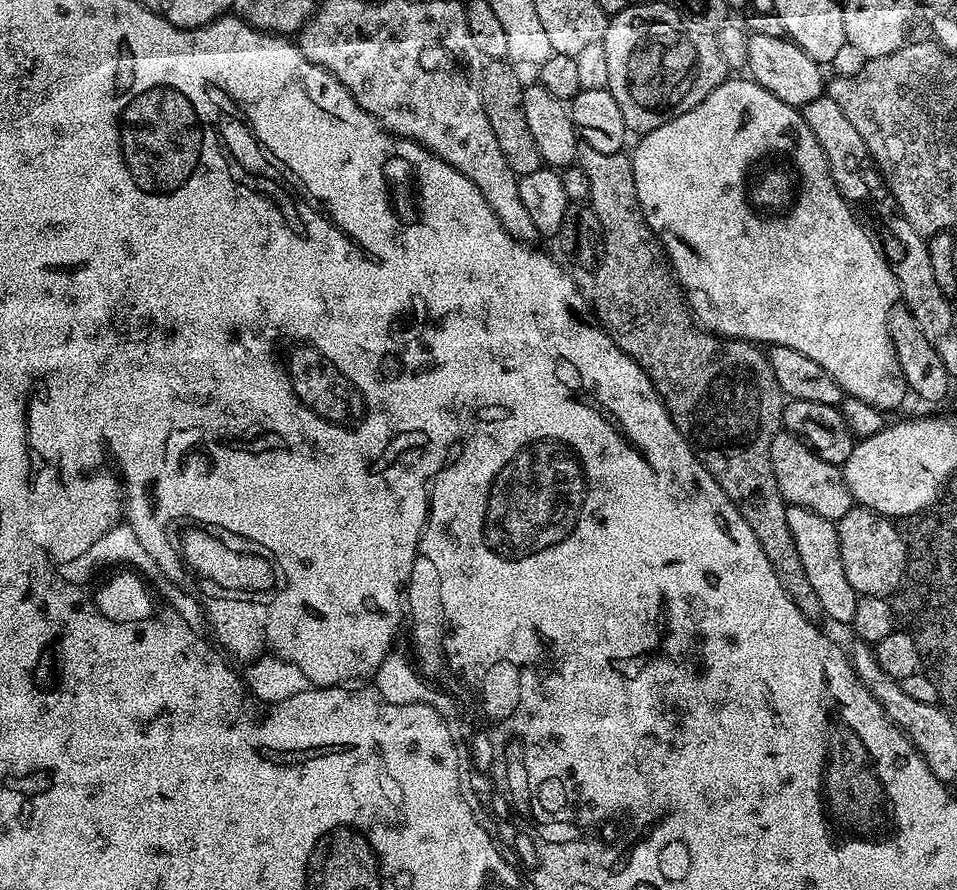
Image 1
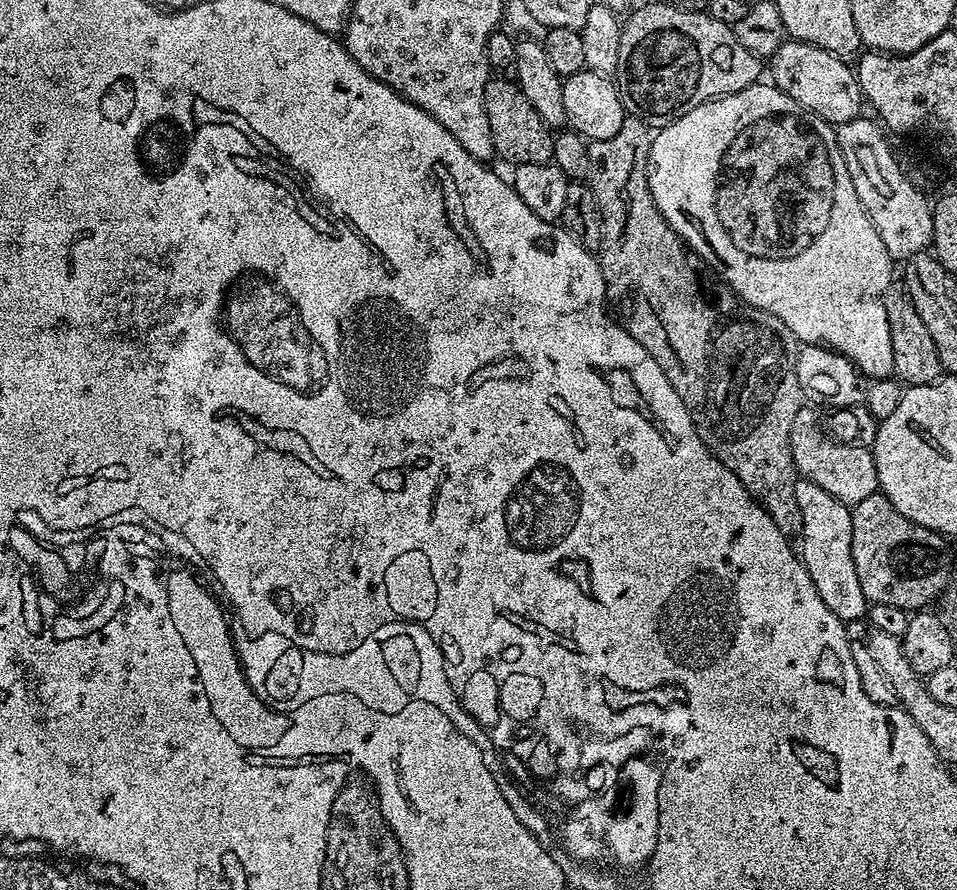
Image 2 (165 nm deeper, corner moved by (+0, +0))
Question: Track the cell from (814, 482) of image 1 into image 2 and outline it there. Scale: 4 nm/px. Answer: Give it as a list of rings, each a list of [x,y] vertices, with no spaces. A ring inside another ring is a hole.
[[[801,406],[798,414],[794,414],[794,423],[790,430],[792,443],[792,457],[797,473],[803,479],[814,482],[838,498],[838,502],[854,505],[862,502],[862,498],[870,498],[879,489],[878,470],[871,451],[857,444],[843,444],[833,440],[831,436],[822,431],[822,416],[815,407]]]

